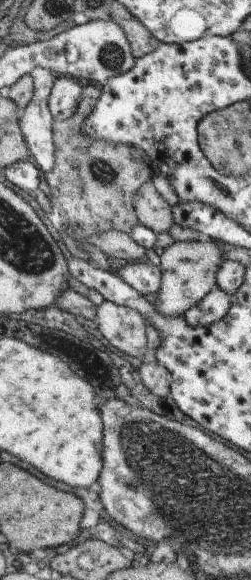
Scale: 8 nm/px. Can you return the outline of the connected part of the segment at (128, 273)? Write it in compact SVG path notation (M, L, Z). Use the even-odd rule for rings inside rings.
M129 261L121 264L121 269L115 273L119 275L131 288L134 288L144 297L147 294L155 294L159 292L162 271L159 267L145 264L142 261Z

